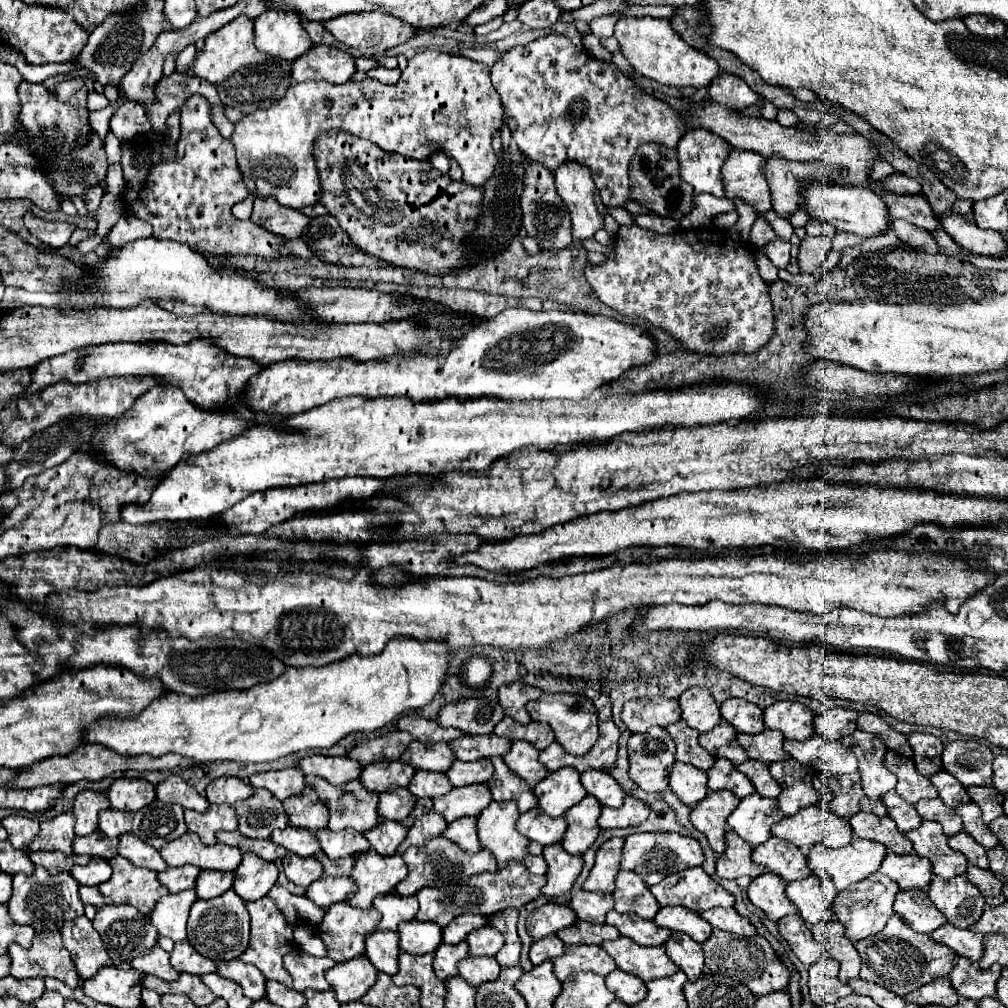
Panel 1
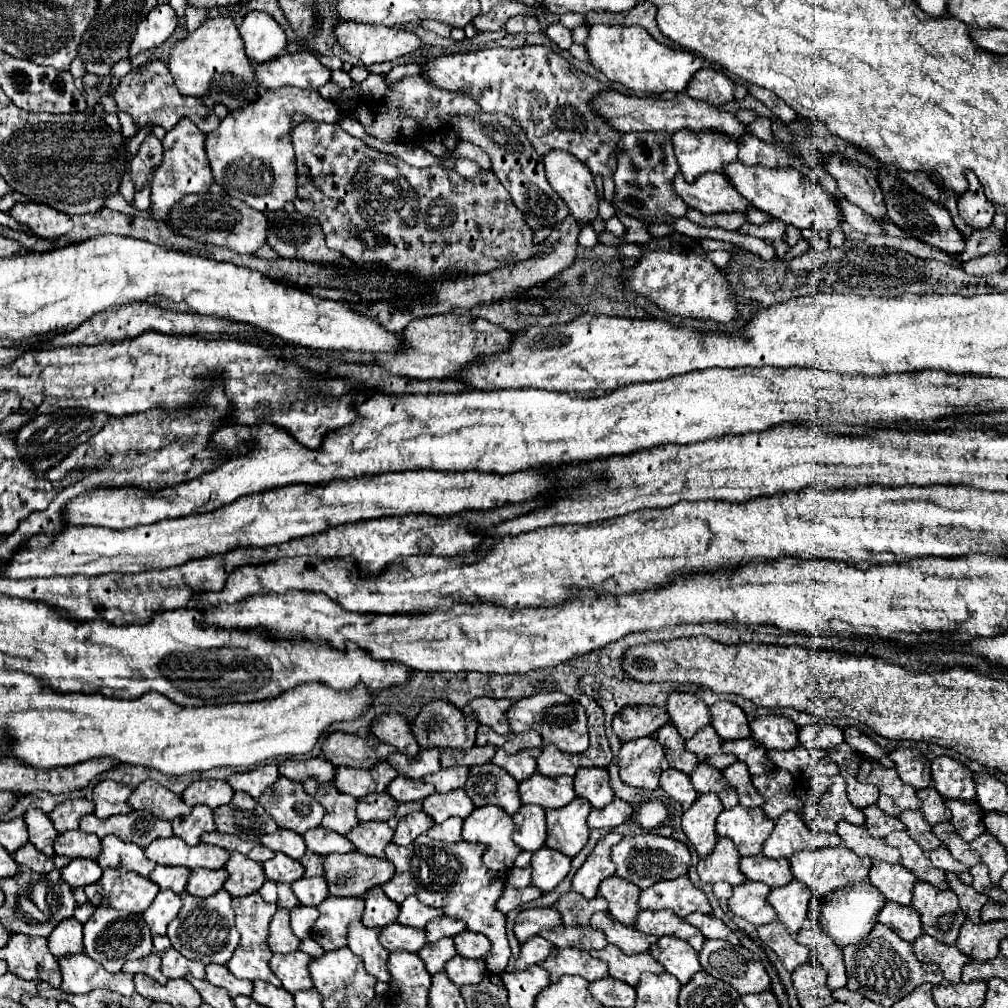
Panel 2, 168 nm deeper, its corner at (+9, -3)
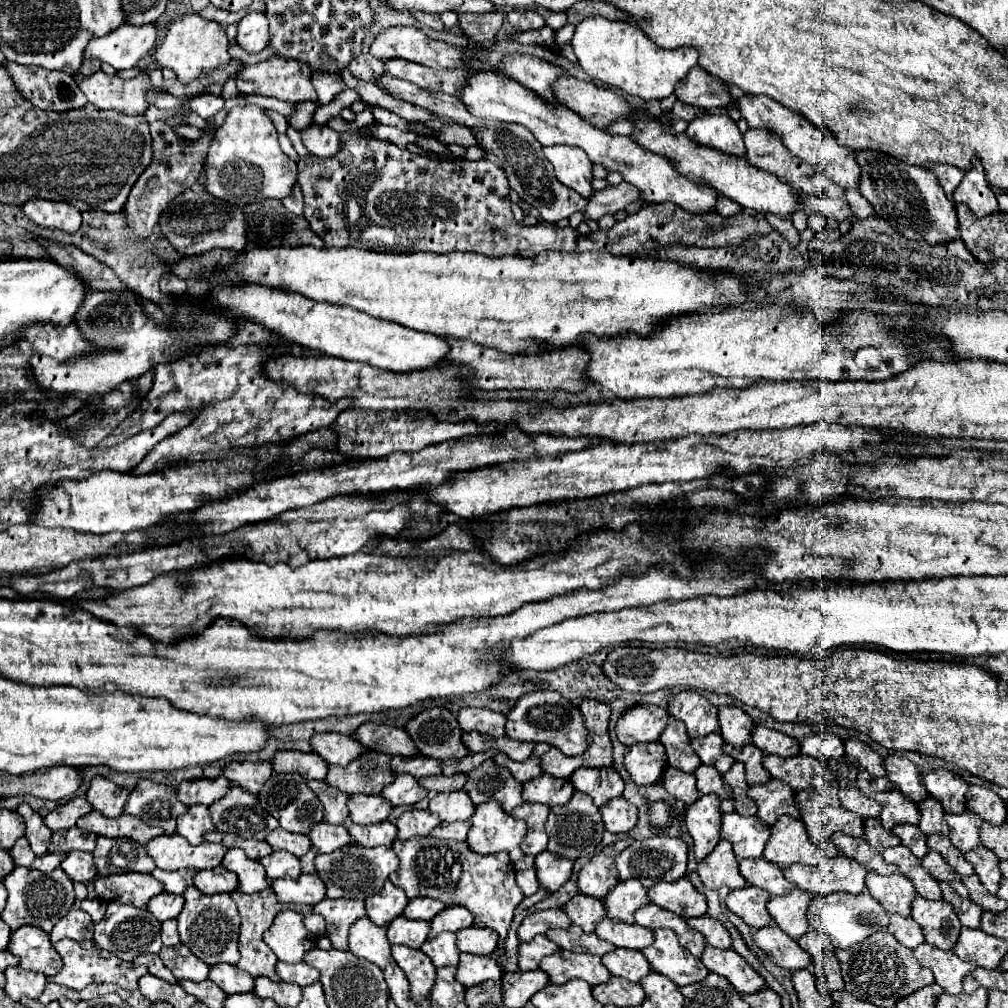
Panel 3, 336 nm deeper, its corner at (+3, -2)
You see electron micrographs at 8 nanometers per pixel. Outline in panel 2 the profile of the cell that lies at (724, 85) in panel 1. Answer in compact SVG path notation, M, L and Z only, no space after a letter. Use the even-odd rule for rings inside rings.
M702 68L698 70L698 74L694 74L690 86L686 88L686 94L690 94L690 98L722 106L734 100L734 82L722 72L716 72L712 68Z

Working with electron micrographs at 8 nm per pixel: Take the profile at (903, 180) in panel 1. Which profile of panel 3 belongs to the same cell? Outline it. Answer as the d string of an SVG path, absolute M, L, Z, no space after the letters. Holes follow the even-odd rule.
M930 163L930 165L928 165L928 169L930 169L930 171L934 171L934 173L938 175L940 185L942 185L942 189L944 189L944 193L946 193L946 195L952 195L952 193L954 193L954 189L956 189L956 185L958 185L958 183L962 181L962 177L964 177L964 171L962 171L962 169L958 169L958 167L952 167L952 165Z

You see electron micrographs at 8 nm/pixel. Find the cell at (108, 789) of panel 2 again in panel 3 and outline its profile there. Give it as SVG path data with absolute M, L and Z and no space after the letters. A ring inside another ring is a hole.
M96 775L90 781L90 789L86 793L88 803L92 805L92 809L104 813L106 817L118 817L124 809L124 803L128 799L128 791L114 785L110 779Z

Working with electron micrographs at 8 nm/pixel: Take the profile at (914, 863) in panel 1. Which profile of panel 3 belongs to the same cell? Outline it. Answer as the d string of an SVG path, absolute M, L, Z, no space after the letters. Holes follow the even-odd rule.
M878 873L866 875L866 887L870 895L880 901L880 905L888 913L898 913L902 917L910 917L910 903L916 897L912 883L900 873L892 873L888 877L880 877Z

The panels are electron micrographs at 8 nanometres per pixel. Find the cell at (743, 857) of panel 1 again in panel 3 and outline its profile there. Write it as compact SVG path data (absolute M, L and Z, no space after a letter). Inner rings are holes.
M724 839L716 845L716 849L704 861L698 863L698 875L706 889L728 887L734 891L746 885L744 877L738 871L738 861L734 857L732 843Z

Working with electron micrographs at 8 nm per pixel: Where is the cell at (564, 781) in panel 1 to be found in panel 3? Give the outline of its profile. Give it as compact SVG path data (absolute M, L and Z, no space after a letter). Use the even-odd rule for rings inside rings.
M542 773L540 777L524 783L522 797L526 803L544 803L548 807L568 803L574 793L570 779L558 779Z

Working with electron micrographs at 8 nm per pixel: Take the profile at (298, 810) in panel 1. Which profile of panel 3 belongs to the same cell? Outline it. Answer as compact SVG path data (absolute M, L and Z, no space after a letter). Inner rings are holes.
M274 773L258 791L258 801L272 817L280 821L280 825L286 831L292 831L292 833L308 835L310 827L324 819L324 809L320 807L318 797L308 789L304 777L300 777L298 773L278 773L278 775Z

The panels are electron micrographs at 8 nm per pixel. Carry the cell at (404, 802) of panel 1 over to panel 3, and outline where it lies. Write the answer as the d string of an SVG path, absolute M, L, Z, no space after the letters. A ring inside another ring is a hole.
M352 795L348 799L348 809L350 809L350 821L358 825L368 825L368 823L380 823L386 821L392 803L384 801L380 795Z

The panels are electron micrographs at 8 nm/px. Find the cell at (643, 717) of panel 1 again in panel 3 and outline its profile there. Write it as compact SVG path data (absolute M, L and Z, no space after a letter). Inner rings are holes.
M642 705L642 707L632 707L628 709L618 725L618 741L626 747L636 745L636 743L652 743L658 741L662 735L666 723L668 723L668 711L658 707L658 705Z

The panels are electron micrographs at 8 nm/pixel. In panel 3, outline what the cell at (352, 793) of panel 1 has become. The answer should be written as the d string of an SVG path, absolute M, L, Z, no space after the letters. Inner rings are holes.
M310 779L306 783L318 795L318 799L320 799L320 803L324 807L326 821L330 821L332 825L342 825L348 819L348 805L346 805L348 803L348 795L346 793L338 793L338 789L332 789L324 781Z

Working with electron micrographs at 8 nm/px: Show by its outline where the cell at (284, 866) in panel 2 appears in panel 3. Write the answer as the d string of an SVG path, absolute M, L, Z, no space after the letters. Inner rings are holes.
M274 851L268 857L260 859L260 863L264 865L268 879L300 877L300 861L296 857L292 857L292 853L288 853L288 851Z

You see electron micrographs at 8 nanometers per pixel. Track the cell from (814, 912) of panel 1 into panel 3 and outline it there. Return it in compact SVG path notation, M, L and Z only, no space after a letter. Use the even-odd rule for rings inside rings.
M794 889L784 897L772 897L768 901L768 913L784 933L788 933L794 939L800 939L808 931L808 905L810 893Z

